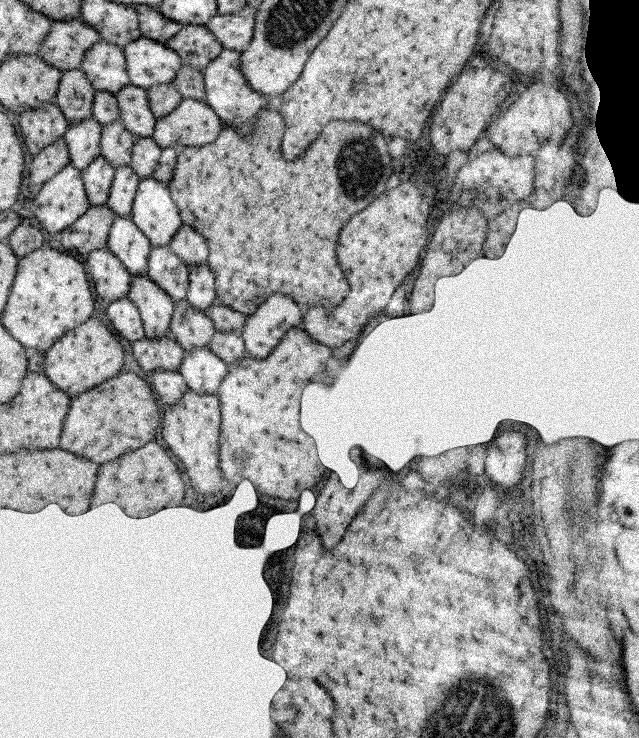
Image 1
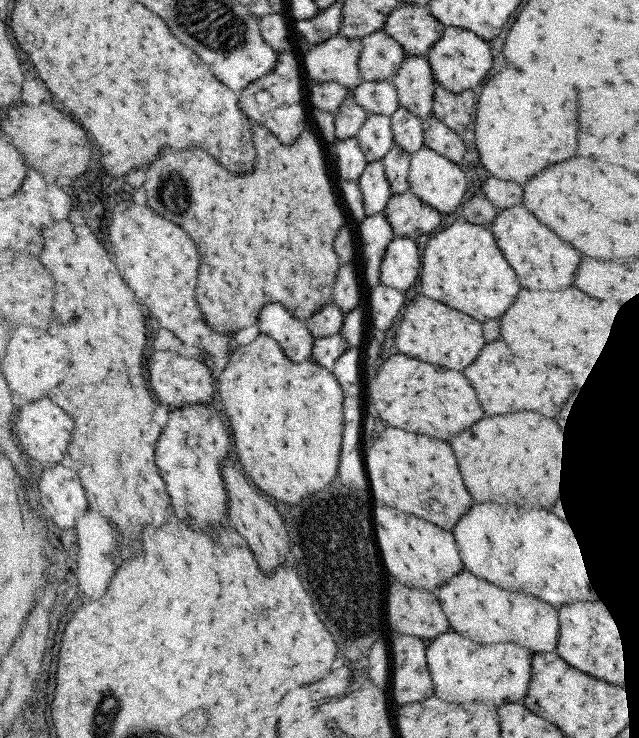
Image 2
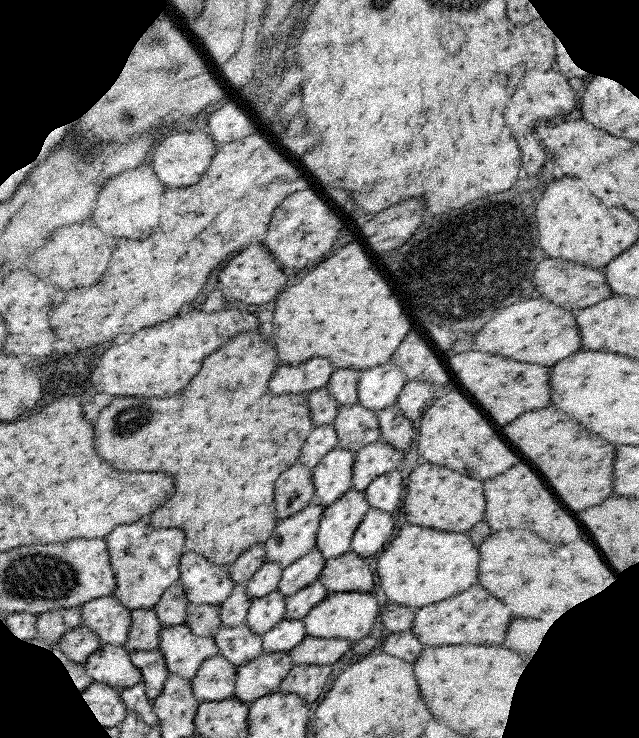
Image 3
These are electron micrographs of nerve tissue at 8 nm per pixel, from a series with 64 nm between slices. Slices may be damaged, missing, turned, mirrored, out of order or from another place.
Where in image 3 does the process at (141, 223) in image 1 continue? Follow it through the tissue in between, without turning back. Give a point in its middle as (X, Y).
(295, 536)

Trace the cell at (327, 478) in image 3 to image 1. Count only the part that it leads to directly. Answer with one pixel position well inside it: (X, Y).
(164, 268)

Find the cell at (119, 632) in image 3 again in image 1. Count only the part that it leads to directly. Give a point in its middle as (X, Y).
(233, 32)

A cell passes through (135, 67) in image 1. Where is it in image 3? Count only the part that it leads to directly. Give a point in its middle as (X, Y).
(184, 653)

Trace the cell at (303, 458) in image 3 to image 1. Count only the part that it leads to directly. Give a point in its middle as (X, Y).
(201, 288)

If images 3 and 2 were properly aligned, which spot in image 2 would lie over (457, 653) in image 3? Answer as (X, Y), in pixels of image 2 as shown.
(549, 223)

